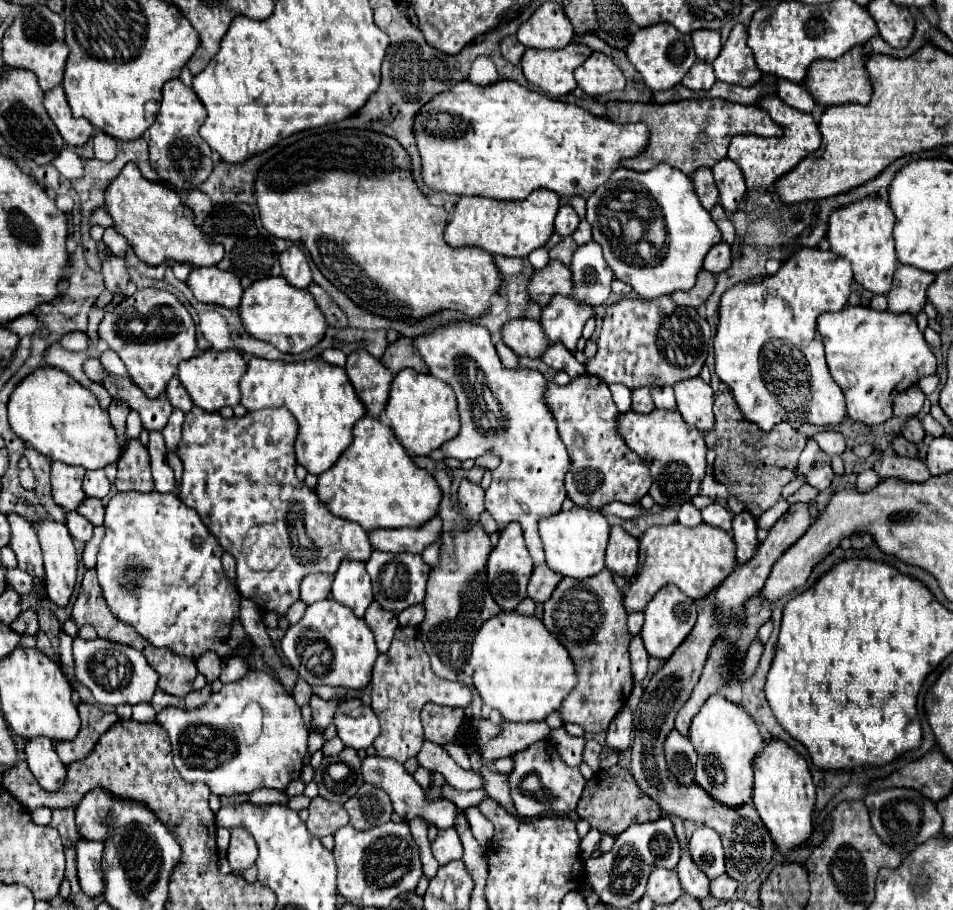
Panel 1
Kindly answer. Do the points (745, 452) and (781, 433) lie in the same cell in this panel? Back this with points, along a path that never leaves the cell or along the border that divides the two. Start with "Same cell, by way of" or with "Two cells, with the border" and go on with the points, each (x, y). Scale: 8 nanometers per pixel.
Same cell, by way of (756, 448)

